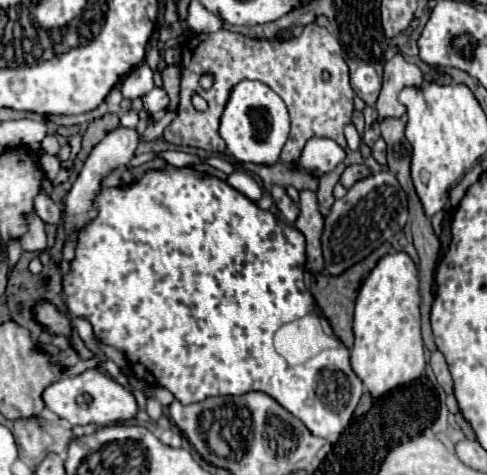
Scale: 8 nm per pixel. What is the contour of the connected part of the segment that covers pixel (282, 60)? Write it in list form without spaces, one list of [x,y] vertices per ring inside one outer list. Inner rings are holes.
[[[307,24],[299,38],[291,40],[259,40],[247,38],[237,32],[217,30],[211,34],[195,34],[183,44],[181,52],[181,100],[177,118],[163,130],[163,136],[171,144],[195,146],[209,152],[225,152],[223,138],[219,136],[219,118],[231,88],[241,80],[261,80],[275,90],[287,104],[291,116],[291,134],[283,146],[281,160],[291,164],[299,158],[303,146],[311,138],[327,137],[342,148],[347,143],[344,137],[345,124],[353,114],[353,90],[349,84],[349,68],[341,56],[341,46],[335,36],[317,24]],[[203,74],[213,76],[213,86],[203,90],[199,78]],[[199,92],[209,102],[205,112],[199,112],[191,104],[191,94]]]

